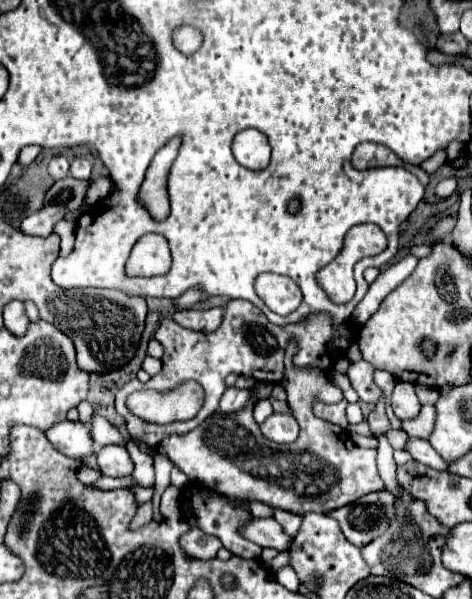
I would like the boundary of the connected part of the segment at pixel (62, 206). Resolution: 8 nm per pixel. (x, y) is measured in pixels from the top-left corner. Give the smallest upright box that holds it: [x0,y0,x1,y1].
[21,176,89,236]

